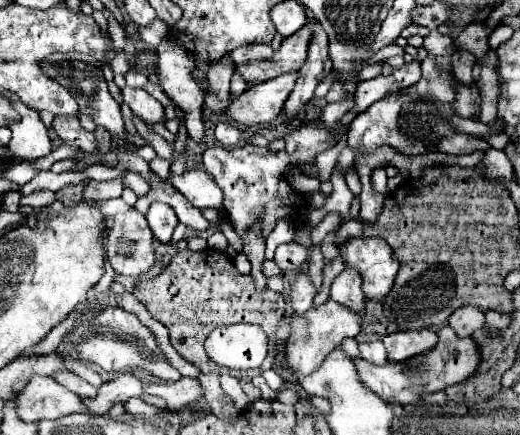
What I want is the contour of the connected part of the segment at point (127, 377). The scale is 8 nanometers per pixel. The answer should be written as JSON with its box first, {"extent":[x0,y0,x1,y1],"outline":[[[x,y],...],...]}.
{"extent":[84,373,144,413],"outline":[[[120,373],[116,379],[112,381],[106,381],[100,389],[98,389],[98,395],[94,399],[84,399],[86,405],[90,405],[96,413],[106,413],[114,403],[120,403],[120,401],[128,401],[132,397],[140,397],[144,393],[144,387],[142,387],[142,379],[138,379],[136,375],[132,373]]]}

